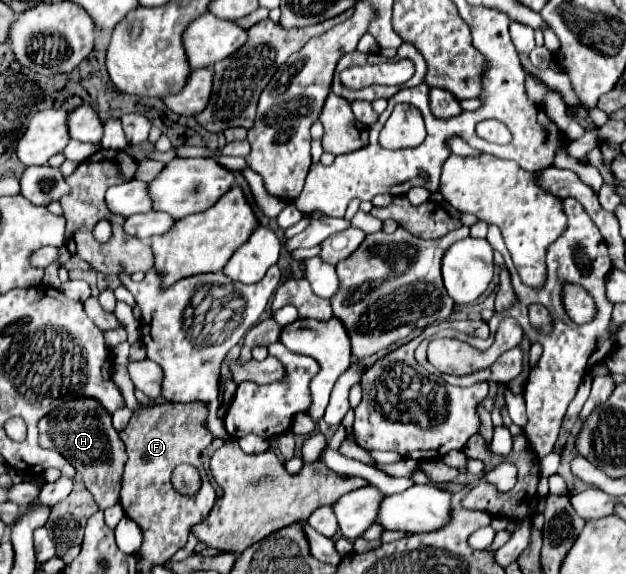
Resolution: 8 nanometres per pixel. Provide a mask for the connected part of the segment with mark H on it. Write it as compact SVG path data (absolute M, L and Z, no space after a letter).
M90 399L68 401L56 411L52 411L50 415L42 417L38 429L40 429L40 447L62 453L76 467L76 471L82 475L84 485L94 495L102 511L118 503L122 469L128 457L122 439L112 427L110 415L106 415L102 407L98 407Z

